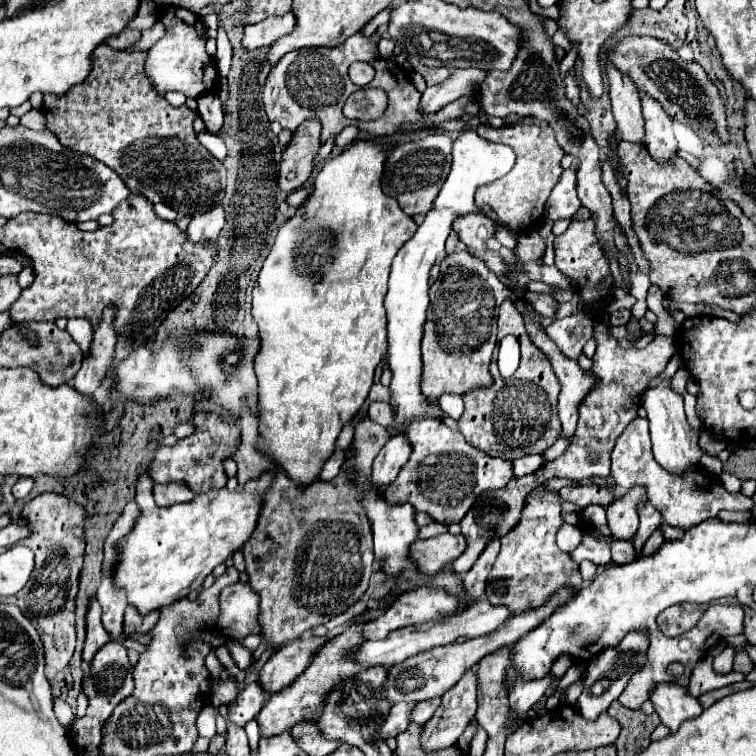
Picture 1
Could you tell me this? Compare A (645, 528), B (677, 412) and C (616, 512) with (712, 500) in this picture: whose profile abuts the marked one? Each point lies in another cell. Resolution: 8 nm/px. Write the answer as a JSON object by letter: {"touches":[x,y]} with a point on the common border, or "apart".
{"A":{"touches":[656,509]},"B":{"touches":[655,458]},"C":{"touches":[644,490]}}

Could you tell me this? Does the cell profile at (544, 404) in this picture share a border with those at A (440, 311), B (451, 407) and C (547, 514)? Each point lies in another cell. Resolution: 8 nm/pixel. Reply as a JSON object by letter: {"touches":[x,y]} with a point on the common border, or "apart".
{"A":{"touches":[483,386]},"B":{"touches":[463,407]},"C":"apart"}

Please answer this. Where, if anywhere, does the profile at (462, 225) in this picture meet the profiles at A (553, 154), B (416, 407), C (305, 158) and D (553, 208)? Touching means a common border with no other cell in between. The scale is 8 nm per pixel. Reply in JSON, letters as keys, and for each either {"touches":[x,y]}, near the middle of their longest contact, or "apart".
{"A":{"touches":[494,217]},"B":{"touches":[461,216]},"C":"apart","D":"apart"}

